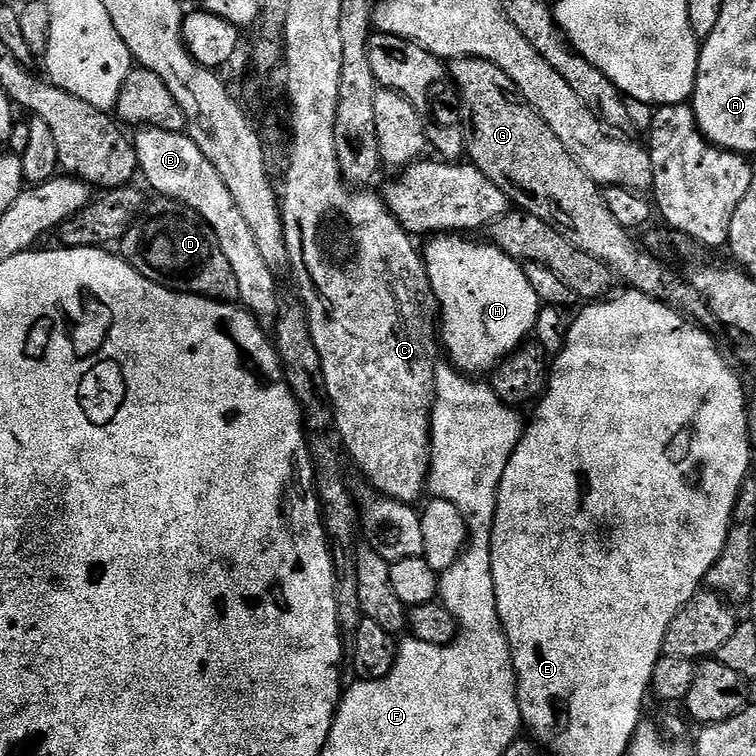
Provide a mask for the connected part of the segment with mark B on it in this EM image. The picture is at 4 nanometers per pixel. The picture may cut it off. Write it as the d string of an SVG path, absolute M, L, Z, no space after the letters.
M145 127L133 137L133 148L139 162L139 173L146 178L157 195L165 199L176 200L190 206L203 218L215 237L218 238L222 254L230 262L230 270L234 270L234 278L238 278L238 300L257 320L261 322L275 321L282 307L282 300L276 293L276 276L273 269L266 266L266 261L259 253L258 244L246 218L239 213L230 190L214 169L210 160L195 146L187 133L174 132Z

